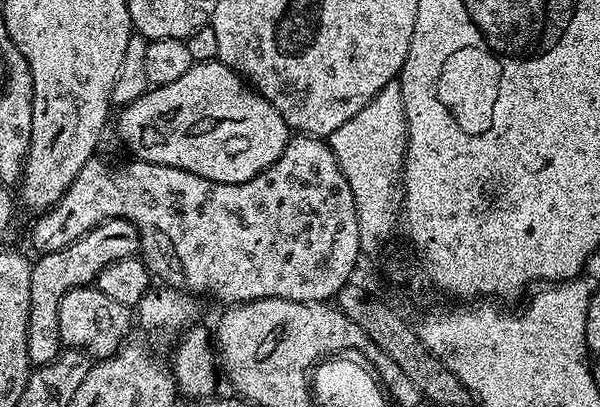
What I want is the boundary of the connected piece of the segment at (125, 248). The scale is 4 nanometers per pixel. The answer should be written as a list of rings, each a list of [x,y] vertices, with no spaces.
[[[106,218],[85,236],[57,252],[39,254],[34,259],[29,280],[29,324],[27,355],[32,367],[47,366],[61,353],[63,341],[59,327],[59,305],[67,292],[78,286],[90,286],[109,264],[139,254],[139,233],[127,218]]]

